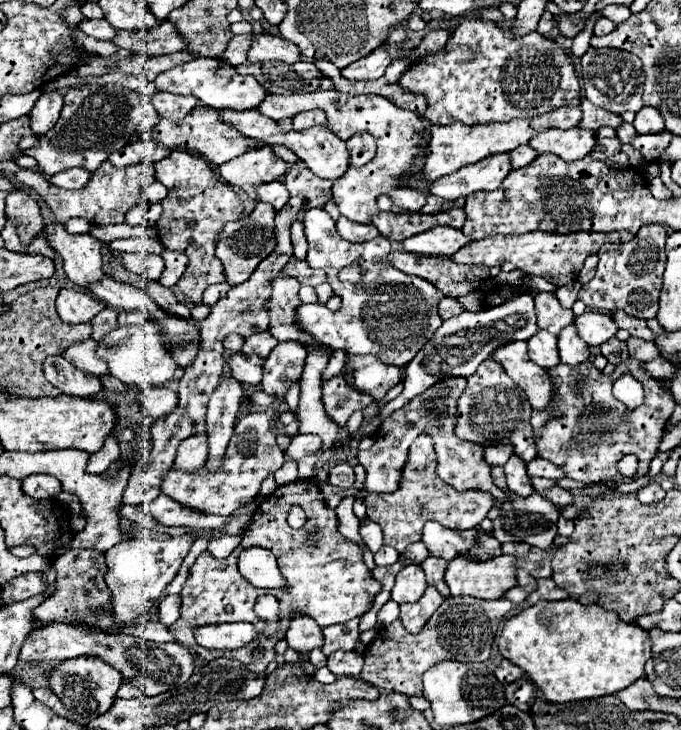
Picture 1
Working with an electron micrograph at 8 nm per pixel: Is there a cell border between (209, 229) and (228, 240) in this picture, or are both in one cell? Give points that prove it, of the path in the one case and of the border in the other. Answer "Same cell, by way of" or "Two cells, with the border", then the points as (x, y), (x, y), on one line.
Two cells, with the border (226, 282), (223, 264), (215, 255), (216, 240), (221, 229), (227, 223), (238, 221), (242, 217)

